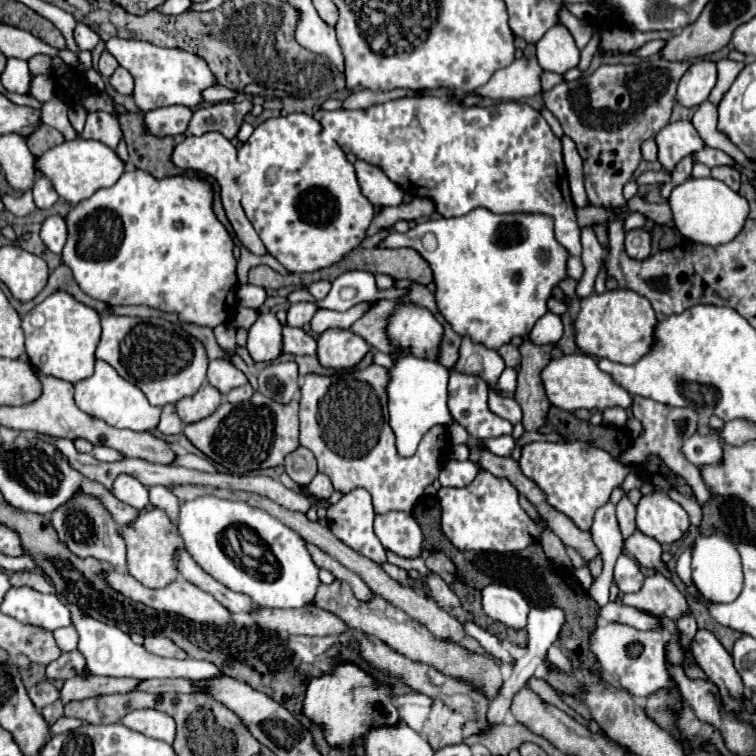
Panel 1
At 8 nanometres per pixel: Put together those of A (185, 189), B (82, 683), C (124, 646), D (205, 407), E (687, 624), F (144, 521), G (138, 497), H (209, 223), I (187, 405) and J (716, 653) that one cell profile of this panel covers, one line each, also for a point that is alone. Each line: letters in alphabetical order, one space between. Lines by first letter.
A H
B
C
D I
E
F
G
J

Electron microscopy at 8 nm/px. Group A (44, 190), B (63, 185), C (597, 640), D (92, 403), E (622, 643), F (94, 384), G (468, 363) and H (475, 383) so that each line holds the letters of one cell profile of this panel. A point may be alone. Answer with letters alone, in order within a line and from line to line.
A
B
C E
D F
G
H

